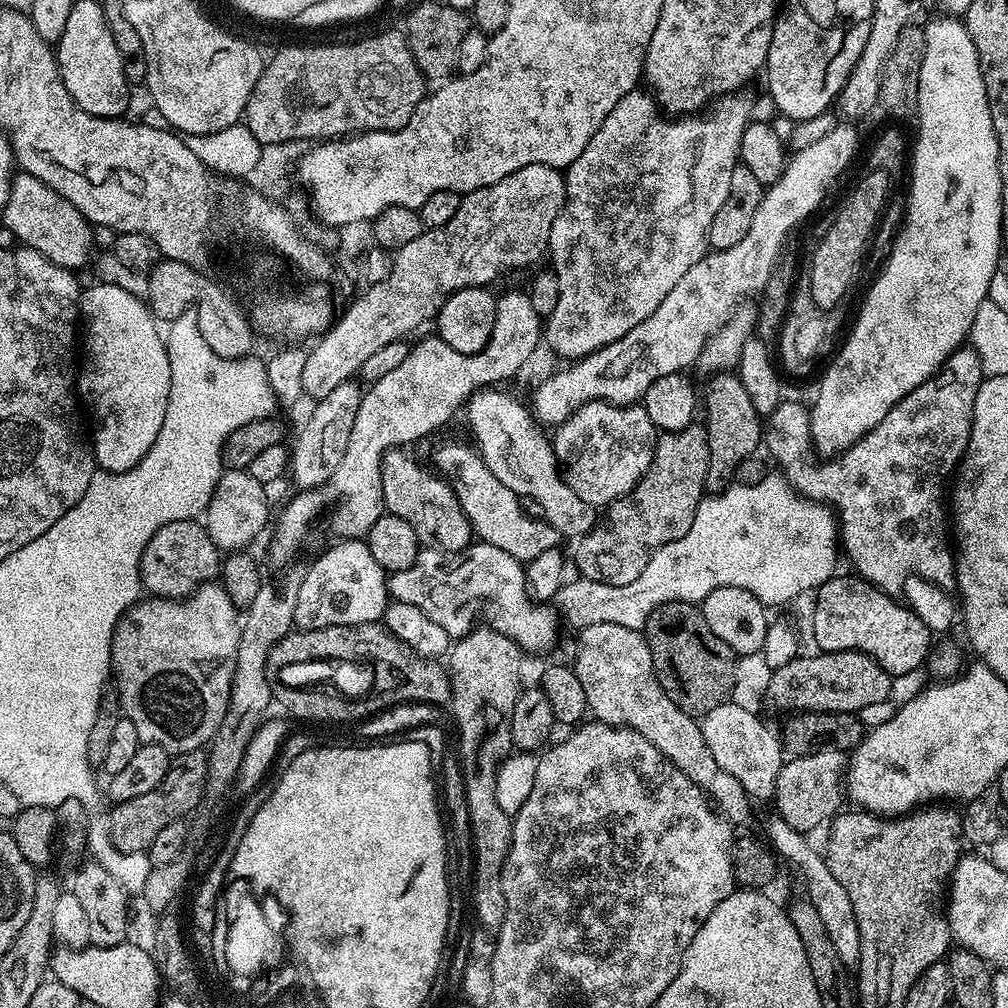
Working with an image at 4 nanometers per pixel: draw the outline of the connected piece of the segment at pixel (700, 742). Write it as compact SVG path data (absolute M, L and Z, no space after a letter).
M598 622L597 625L579 629L577 636L580 637L576 640L574 667L578 682L582 682L591 715L596 715L593 717L601 724L629 728L642 734L650 746L674 762L674 766L678 766L690 782L704 791L729 824L739 826L746 823L752 816L753 807L748 793L738 778L726 774L726 770L718 766L714 754L710 754L710 746L706 746L706 738L702 738L697 717L682 711L658 682L650 646L643 631L614 626L614 622Z

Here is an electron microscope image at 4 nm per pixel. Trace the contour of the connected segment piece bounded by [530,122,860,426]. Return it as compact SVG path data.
M848 122L837 123L825 136L818 138L818 142L810 142L810 146L799 148L791 153L790 159L784 165L782 178L778 182L767 185L758 211L754 213L754 222L750 222L750 230L746 230L746 238L738 242L738 246L726 250L712 250L702 257L682 278L666 298L634 330L630 330L613 344L607 344L589 356L581 356L579 360L569 363L568 368L548 376L536 388L532 396L530 412L537 424L541 426L559 426L574 410L578 410L591 400L604 400L607 404L634 404L643 401L646 390L658 382L658 378L666 378L666 374L683 373L697 363L706 342L729 318L732 313L749 299L751 292L767 289L768 279L774 270L775 262L780 253L785 251L788 235L823 202L832 188L832 183L848 168L848 163L856 156L856 147L860 144L860 136L855 132L853 125Z

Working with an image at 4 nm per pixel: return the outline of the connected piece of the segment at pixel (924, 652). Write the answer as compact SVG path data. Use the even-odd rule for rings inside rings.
M837 574L831 576L826 583L820 588L816 589L814 593L814 599L816 599L816 605L812 608L812 636L816 639L816 648L821 652L864 652L870 658L874 658L880 663L881 666L893 677L899 678L904 676L907 672L912 672L915 668L923 669L926 661L930 655L930 649L934 644L934 634L926 626L926 622L922 622L922 618L918 618L918 614L914 614L907 603L901 602L895 596L888 596L880 588L876 588L869 580L863 580L861 576L855 574Z

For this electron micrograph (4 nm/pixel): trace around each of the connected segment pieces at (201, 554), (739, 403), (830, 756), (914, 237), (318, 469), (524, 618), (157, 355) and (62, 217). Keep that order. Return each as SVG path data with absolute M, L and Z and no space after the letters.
M179 520L162 526L146 542L140 559L140 582L145 593L165 600L182 600L220 574L221 549L210 538L207 527L196 520Z
M735 371L715 373L708 389L702 392L702 412L708 415L708 469L705 489L715 494L723 492L735 481L738 466L747 456L753 455L762 444L762 416L756 412L753 402Z
M831 748L812 752L810 755L789 757L780 768L775 782L773 805L775 813L799 832L810 834L837 812L844 803L844 781L846 778L847 755Z
M938 16L922 28L925 48L915 111L920 116L920 133L916 136L916 149L913 147L910 152L912 185L908 188L904 229L897 234L892 257L885 262L880 277L873 282L864 300L848 341L825 370L816 401L810 404L810 444L817 453L825 452L823 455L828 458L846 451L858 438L874 430L898 401L906 398L910 390L922 386L968 340L974 314L978 314L978 306L988 299L990 278L1001 267L1000 239L1005 239L1006 234L1002 230L1000 151L978 50L974 50L963 19Z
M349 382L326 394L326 398L315 401L316 409L309 414L296 445L293 443L290 448L290 480L292 476L297 489L320 488L328 481L330 474L338 470L338 462L342 462L346 454L346 442L350 442L350 430L354 430L361 395L361 385Z
M473 542L463 552L440 552L436 548L421 547L418 558L414 558L414 566L388 576L388 594L392 600L418 606L418 610L422 610L422 614L428 615L433 622L438 622L450 638L465 636L480 621L513 640L525 653L544 652L556 640L557 613L551 608L552 613L547 603L534 602L528 591L525 565L506 554L506 550L498 550L498 546Z
M96 282L92 289L83 293L80 301L80 314L82 317L82 367L78 372L78 396L92 407L92 420L96 425L90 428L90 444L93 457L103 471L106 472L129 472L137 464L142 462L142 458L154 446L158 438L158 430L162 430L162 422L166 418L166 406L170 398L170 358L168 357L168 345L162 335L161 325L153 316L149 305L143 300L139 300L134 294L126 294L122 286Z
M23 170L17 171L12 177L10 198L2 210L4 224L17 236L19 243L26 248L38 250L52 262L63 268L81 270L93 263L92 247L96 240L92 237L93 225L82 215L58 190L46 186L38 178Z

